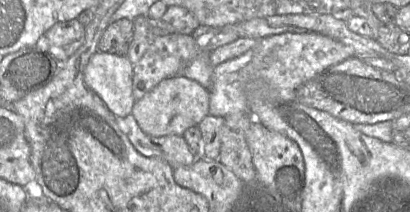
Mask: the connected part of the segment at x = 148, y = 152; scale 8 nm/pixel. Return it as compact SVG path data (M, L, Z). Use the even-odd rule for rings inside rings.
M131 114L125 117L116 117L116 122L134 148L143 156L161 158L173 169L180 166L189 166L197 158L183 136L154 137L148 135L142 131Z

